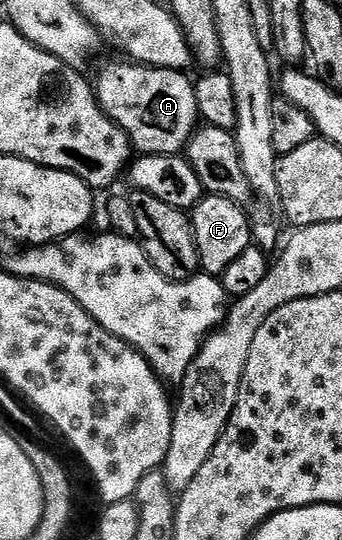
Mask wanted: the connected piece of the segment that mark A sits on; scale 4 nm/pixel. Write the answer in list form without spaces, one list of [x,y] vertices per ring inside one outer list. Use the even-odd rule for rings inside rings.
[[[133,62],[106,63],[98,71],[96,94],[102,111],[117,127],[124,129],[130,139],[131,148],[143,155],[176,155],[185,152],[200,123],[198,106],[196,105],[195,80],[189,79],[186,71],[173,71],[163,67],[135,65]]]

